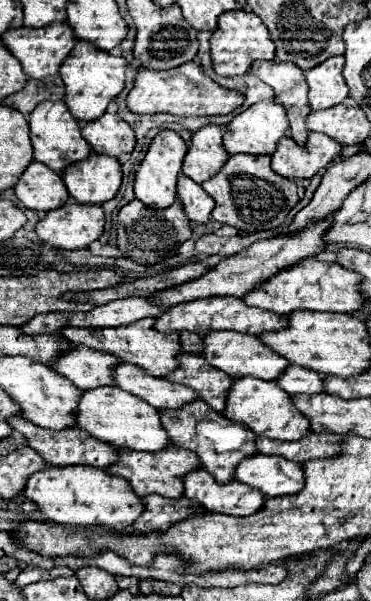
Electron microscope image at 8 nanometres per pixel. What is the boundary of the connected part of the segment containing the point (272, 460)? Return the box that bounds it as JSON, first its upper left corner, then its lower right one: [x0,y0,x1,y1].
[233,454,305,498]

